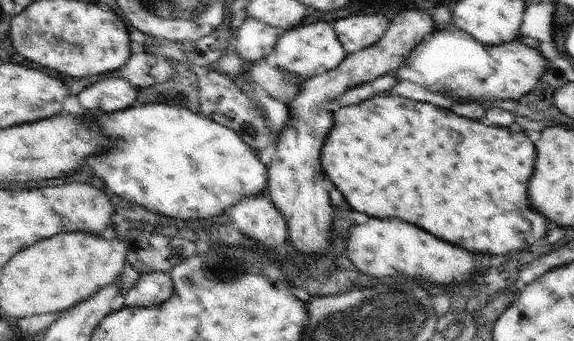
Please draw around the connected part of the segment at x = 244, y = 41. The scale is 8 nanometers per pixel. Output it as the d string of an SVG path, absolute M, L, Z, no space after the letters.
M248 17L236 33L238 53L245 63L265 59L272 53L281 34L279 28Z

